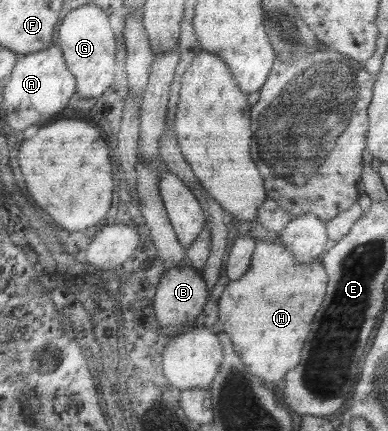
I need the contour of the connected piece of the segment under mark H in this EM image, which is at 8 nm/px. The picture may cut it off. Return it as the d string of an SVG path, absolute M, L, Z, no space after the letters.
M257 240L247 271L239 279L229 280L217 299L216 306L219 309L217 323L223 326L223 333L231 339L233 351L239 355L245 370L253 378L259 379L266 389L271 390L281 381L285 371L293 369L293 365L299 361L299 351L309 333L311 317L317 311L321 297L324 296L327 279L318 258L315 258L313 262L299 265L299 263L295 263L291 251L287 250L283 244L271 240Z

